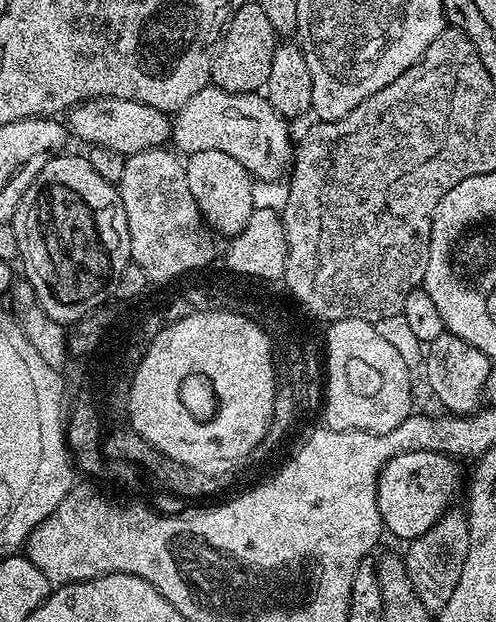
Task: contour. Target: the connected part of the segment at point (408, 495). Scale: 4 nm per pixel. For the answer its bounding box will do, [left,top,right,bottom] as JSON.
[378,450,460,540]

